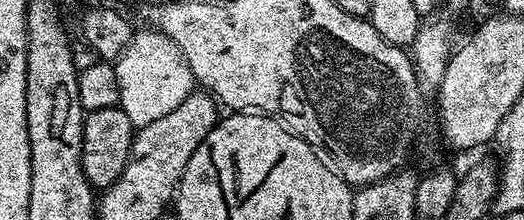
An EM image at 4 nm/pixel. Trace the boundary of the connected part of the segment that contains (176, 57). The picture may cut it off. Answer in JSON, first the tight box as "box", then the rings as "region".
{"box":[114,31,196,130],"region":[[[136,31],[129,46],[125,46],[119,59],[114,61],[119,91],[117,106],[125,110],[129,122],[137,130],[177,110],[177,106],[181,106],[181,102],[185,102],[185,98],[189,98],[196,87],[195,76],[189,70],[178,46],[165,34],[146,31]]]}

